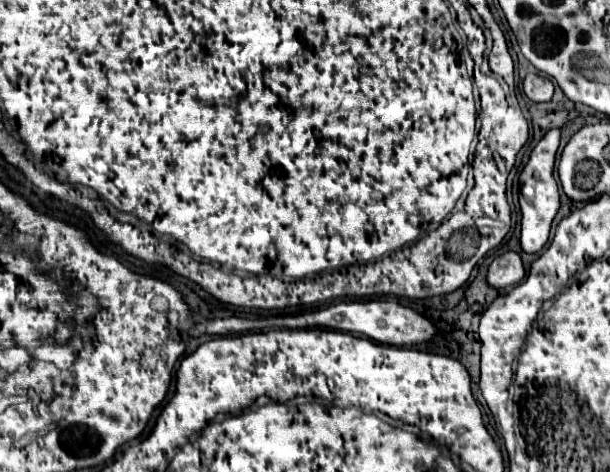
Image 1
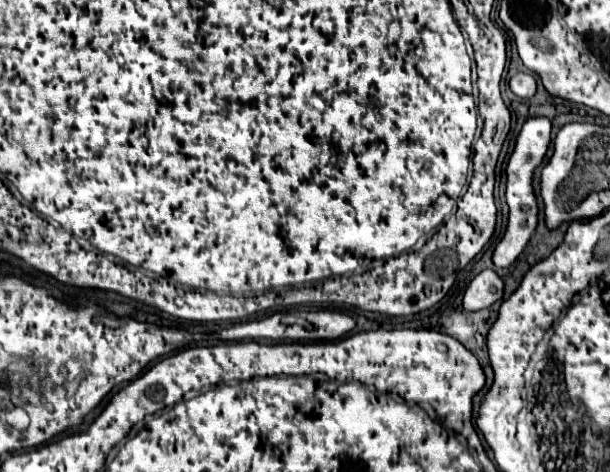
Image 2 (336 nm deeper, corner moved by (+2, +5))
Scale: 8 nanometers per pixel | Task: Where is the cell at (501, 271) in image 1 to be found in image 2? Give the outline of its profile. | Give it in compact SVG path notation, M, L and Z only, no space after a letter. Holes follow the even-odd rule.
M482 270L464 292L464 308L468 312L476 312L502 300L502 296L504 280L494 270Z

